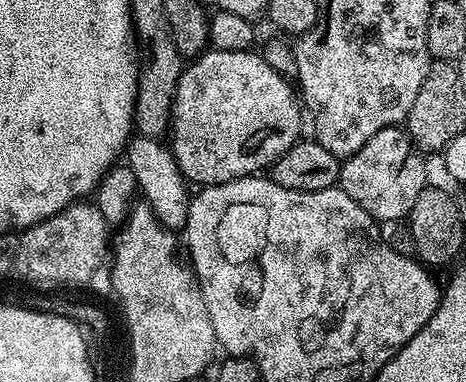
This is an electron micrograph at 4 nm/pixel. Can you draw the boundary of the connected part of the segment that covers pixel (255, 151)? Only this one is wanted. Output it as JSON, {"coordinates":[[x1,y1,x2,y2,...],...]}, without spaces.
{"coordinates":[[208,48,206,51,200,53,198,57,194,58,184,68,183,74,179,77,179,82,175,88,175,97,171,101,169,148,173,156,175,156,184,178,191,183,192,181,196,181,196,186,206,187,209,185,224,185,230,181,237,181,241,177,254,177,262,174,264,171,270,170,274,161,281,155,285,155,285,151,289,151,289,147,293,147,301,137,301,133,299,133,299,109,301,113,301,105,297,100,297,93,293,88,292,82,290,85,287,81,290,80,284,74,277,72,265,58,255,51,234,53,233,51]]}

